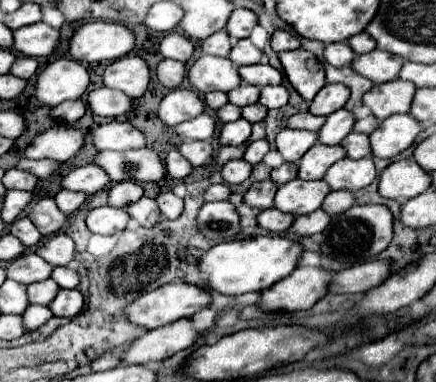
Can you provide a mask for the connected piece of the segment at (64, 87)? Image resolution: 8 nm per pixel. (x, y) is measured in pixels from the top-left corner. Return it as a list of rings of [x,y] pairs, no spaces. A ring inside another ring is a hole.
[[[58,59],[50,63],[36,81],[36,97],[48,107],[62,101],[78,99],[88,87],[88,71],[72,59]]]

